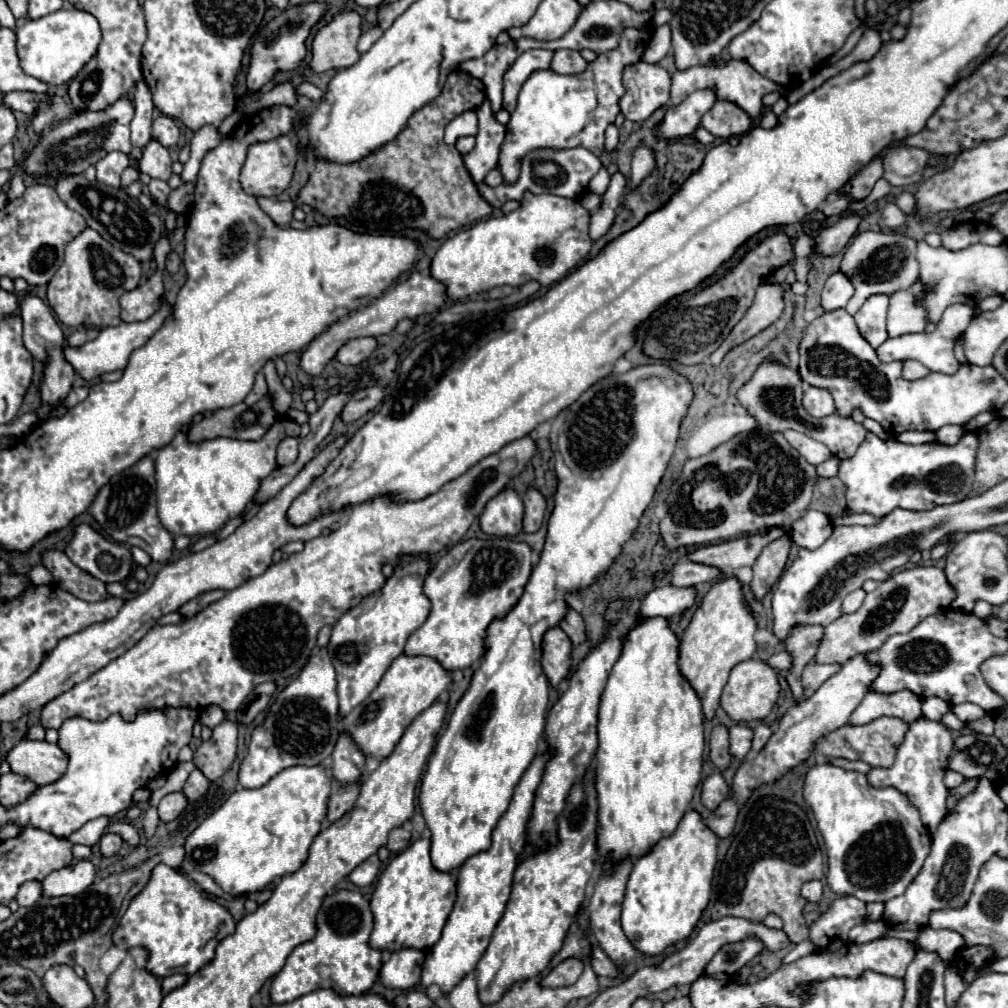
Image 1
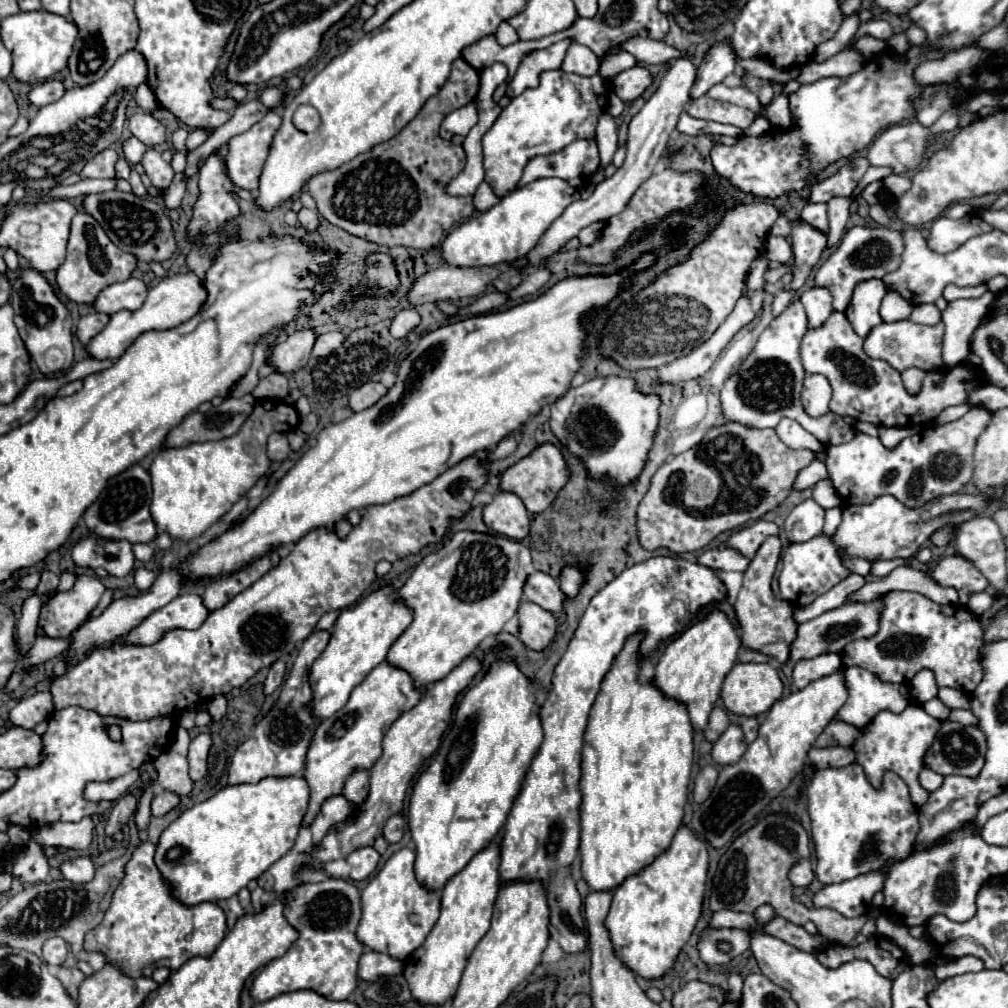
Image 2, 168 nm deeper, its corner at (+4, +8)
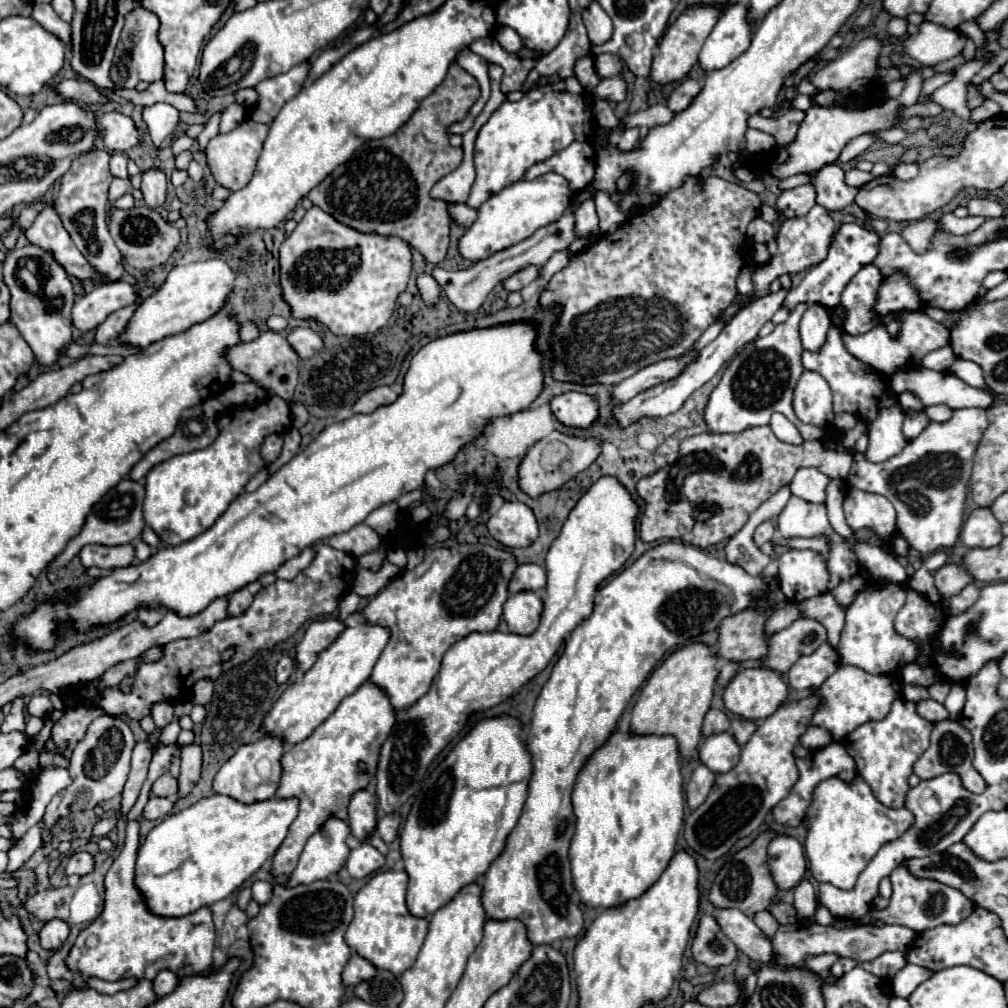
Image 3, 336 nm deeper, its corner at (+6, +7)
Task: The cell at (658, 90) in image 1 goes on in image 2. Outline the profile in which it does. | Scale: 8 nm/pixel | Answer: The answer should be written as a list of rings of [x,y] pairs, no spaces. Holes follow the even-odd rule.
[[[634,66],[634,68],[628,68],[622,74],[618,74],[612,80],[612,88],[622,102],[632,102],[650,86],[650,82],[652,82],[650,72],[640,66]]]

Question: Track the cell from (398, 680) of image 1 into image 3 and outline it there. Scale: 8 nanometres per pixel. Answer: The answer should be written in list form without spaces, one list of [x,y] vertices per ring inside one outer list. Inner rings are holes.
[[[366,681],[362,687],[358,687],[352,695],[348,695],[338,707],[336,711],[320,725],[312,731],[312,735],[306,741],[300,741],[292,747],[286,747],[286,753],[282,757],[282,779],[280,779],[280,787],[276,791],[278,797],[298,797],[300,799],[300,811],[298,817],[294,819],[294,823],[288,829],[288,837],[284,839],[284,843],[280,845],[280,849],[274,855],[274,863],[272,863],[272,873],[278,877],[290,875],[298,863],[298,857],[304,849],[304,843],[308,841],[310,835],[314,835],[322,823],[330,817],[336,815],[340,819],[348,819],[346,807],[348,801],[352,797],[354,791],[358,789],[366,789],[370,785],[370,781],[376,775],[376,765],[378,765],[378,755],[380,755],[380,747],[386,741],[390,729],[396,723],[396,709],[390,703],[390,699],[386,697],[386,691],[378,685],[374,685],[372,681]]]

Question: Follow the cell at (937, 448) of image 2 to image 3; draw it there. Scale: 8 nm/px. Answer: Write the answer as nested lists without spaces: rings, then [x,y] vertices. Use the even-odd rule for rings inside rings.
[[[958,409],[948,421],[930,423],[916,439],[908,441],[902,453],[882,463],[866,461],[864,453],[854,451],[844,485],[884,495],[896,509],[900,535],[922,555],[950,549],[962,529],[972,457],[986,427],[984,409]]]

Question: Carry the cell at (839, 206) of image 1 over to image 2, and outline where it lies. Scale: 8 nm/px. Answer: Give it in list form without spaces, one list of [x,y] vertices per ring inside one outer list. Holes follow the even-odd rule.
[[[806,204],[800,220],[806,222],[808,226],[812,226],[814,230],[828,234],[828,216],[826,216],[826,204]]]

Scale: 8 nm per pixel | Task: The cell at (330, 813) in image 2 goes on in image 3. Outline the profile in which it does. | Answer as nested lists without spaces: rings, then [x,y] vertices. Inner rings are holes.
[[[330,817],[322,825],[322,829],[318,829],[318,833],[314,833],[308,839],[296,869],[290,873],[290,877],[284,883],[288,887],[302,883],[308,885],[312,881],[334,875],[344,865],[350,853],[346,845],[348,833],[350,827],[346,821],[342,821],[340,817]]]

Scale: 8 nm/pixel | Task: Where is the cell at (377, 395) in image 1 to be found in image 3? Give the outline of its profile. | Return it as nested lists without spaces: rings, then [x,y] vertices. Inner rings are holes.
[[[380,385],[380,387],[374,387],[370,391],[366,391],[356,403],[354,403],[354,413],[372,413],[374,409],[378,409],[380,405],[388,405],[396,399],[398,395],[386,387],[386,385]]]

